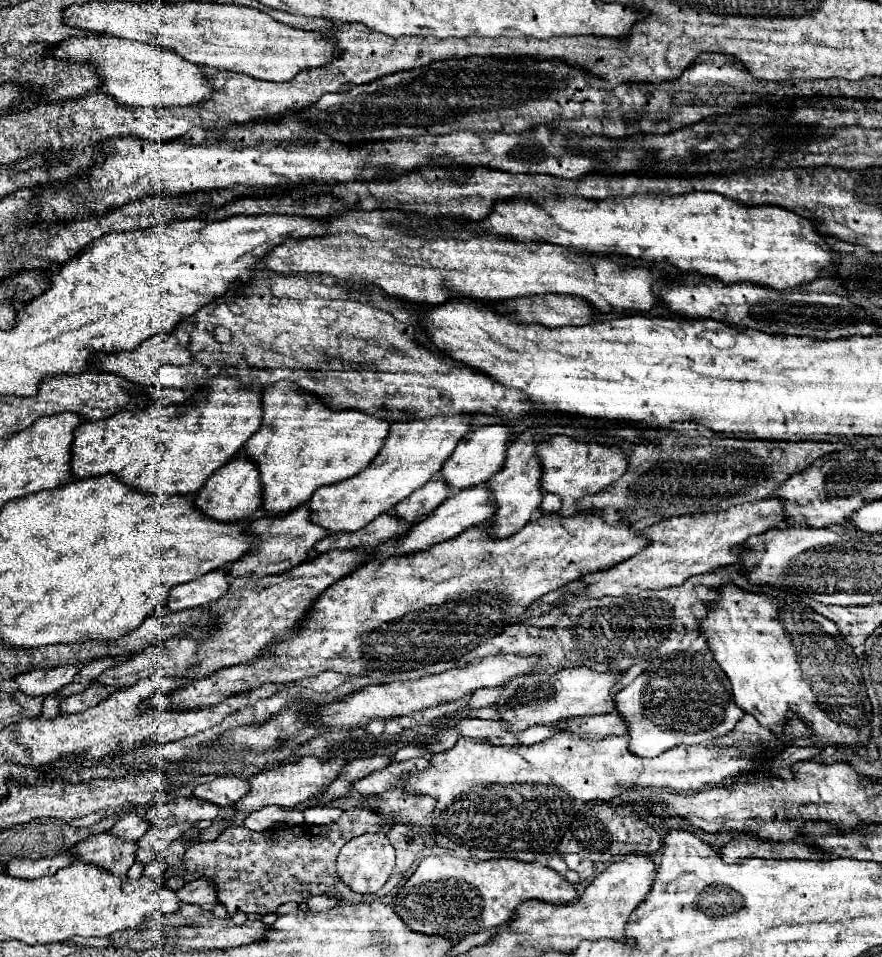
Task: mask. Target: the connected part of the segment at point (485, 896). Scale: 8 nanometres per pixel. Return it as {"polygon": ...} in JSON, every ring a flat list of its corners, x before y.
{"polygon":[[427,856,415,874,393,896,393,910,419,934,447,934,461,940,513,918,513,910,525,900,543,900,549,904,567,904,577,896,573,884,563,880,553,868,527,864,519,860,473,862,457,856]]}

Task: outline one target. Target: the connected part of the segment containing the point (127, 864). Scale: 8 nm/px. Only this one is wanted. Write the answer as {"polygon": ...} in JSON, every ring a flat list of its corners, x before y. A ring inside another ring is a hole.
{"polygon":[[95,834,75,844,69,852,87,864,99,866,113,876,125,876,135,862,135,842,119,840,113,834]]}

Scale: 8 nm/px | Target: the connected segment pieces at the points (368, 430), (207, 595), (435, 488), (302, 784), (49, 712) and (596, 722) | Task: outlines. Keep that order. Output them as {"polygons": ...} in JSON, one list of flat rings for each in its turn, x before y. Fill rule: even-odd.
{"polygons":[[[277,382,263,390,263,422,243,446,259,468,263,482,263,510,285,516,309,502,319,486,343,482,365,470,383,448,389,422,355,410,329,410,319,398,303,394,293,382]],[[213,570,203,578,179,584,169,594,169,610,179,612,187,608,197,608,219,600,229,588,229,576,225,570]],[[431,480,431,482,427,482,427,486,423,486,423,490,415,490,415,494,411,494,411,498,405,498,403,502,399,502,399,506,395,506,391,510,391,514,395,518,411,524,413,520,419,520,419,518,431,514,451,494,453,494,453,490,443,480]],[[299,758,297,762,289,762,289,764,281,764,281,766,273,766,265,772,259,772,255,776,251,776,249,786,251,790,235,804,235,810,243,812,243,814,251,814,267,804,275,804,275,806,289,806,295,808,299,804,305,804,307,800,311,800,313,796,319,796,337,776,339,770,345,766,347,762,321,762,319,758]],[[47,696,45,700,43,700,43,710,41,710,41,716,43,718,55,718,57,714,59,714,59,702,61,702,63,698,59,698,59,700,51,700,51,696]],[[603,714,603,716,587,716,587,718,569,718,557,722,557,728,563,732,577,734,583,740,601,740,605,736,627,734,627,724,617,714]]]}

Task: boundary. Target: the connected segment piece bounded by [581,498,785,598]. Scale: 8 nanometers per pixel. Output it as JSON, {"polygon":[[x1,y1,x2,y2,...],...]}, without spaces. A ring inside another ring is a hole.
{"polygon":[[777,498,739,504,715,514,711,512,711,514,693,514,661,520,643,530,643,536,649,540,645,550,609,570,583,576,581,578,581,582,585,582,583,596,585,598,635,596,641,590,661,590,681,586,691,576,713,572,719,566,739,562,739,556,733,554,731,546,743,544,749,536,763,534,783,520,785,520,783,502]]}

